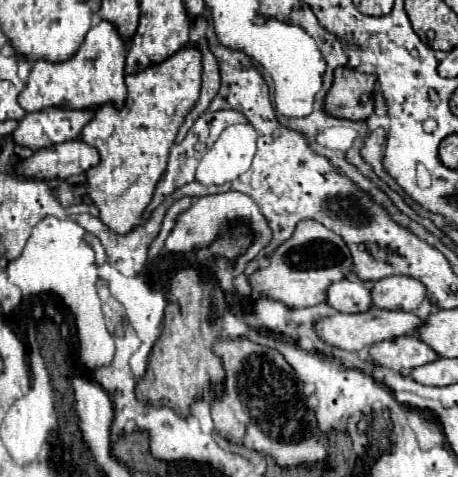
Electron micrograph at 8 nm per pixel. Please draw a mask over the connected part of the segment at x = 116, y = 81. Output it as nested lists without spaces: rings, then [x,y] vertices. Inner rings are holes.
[[[108,21],[94,25],[78,49],[78,53],[62,63],[36,61],[26,87],[22,89],[18,103],[26,113],[42,111],[48,107],[60,109],[98,109],[112,103],[116,109],[124,107],[126,85],[124,85],[124,57],[126,43],[122,41],[116,27]]]

